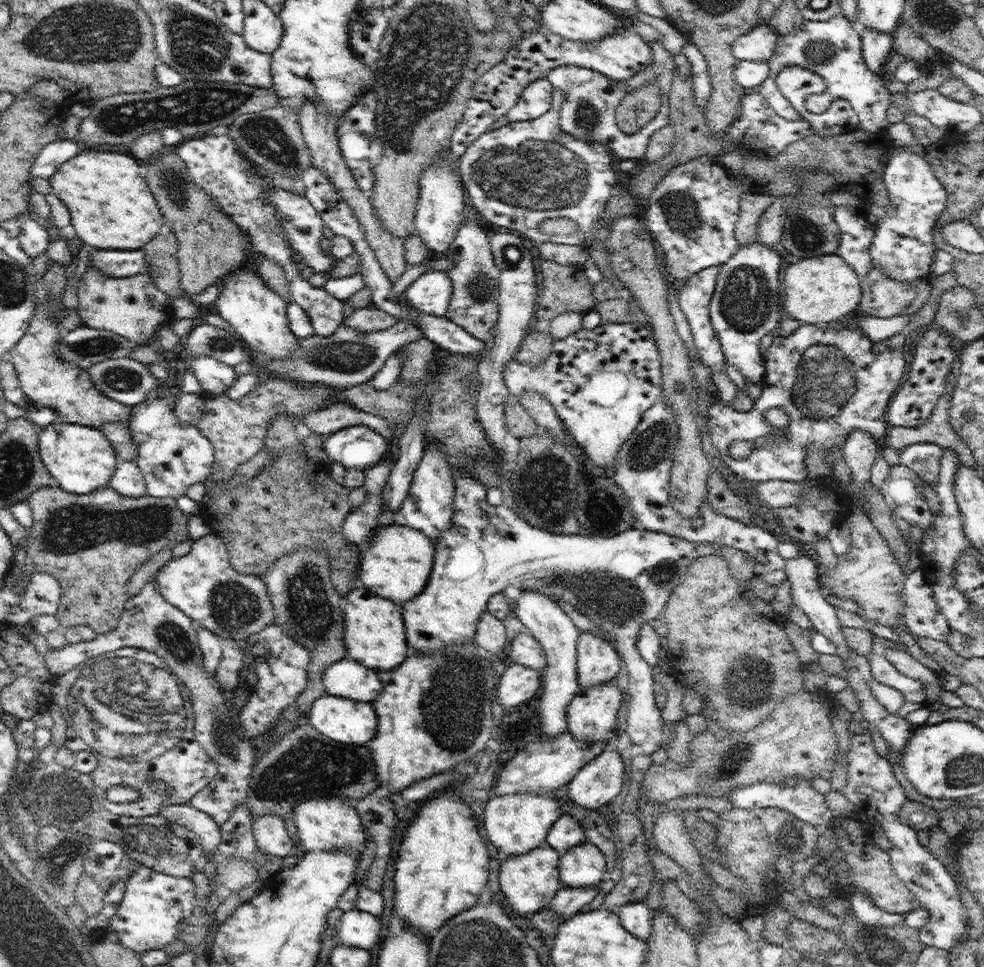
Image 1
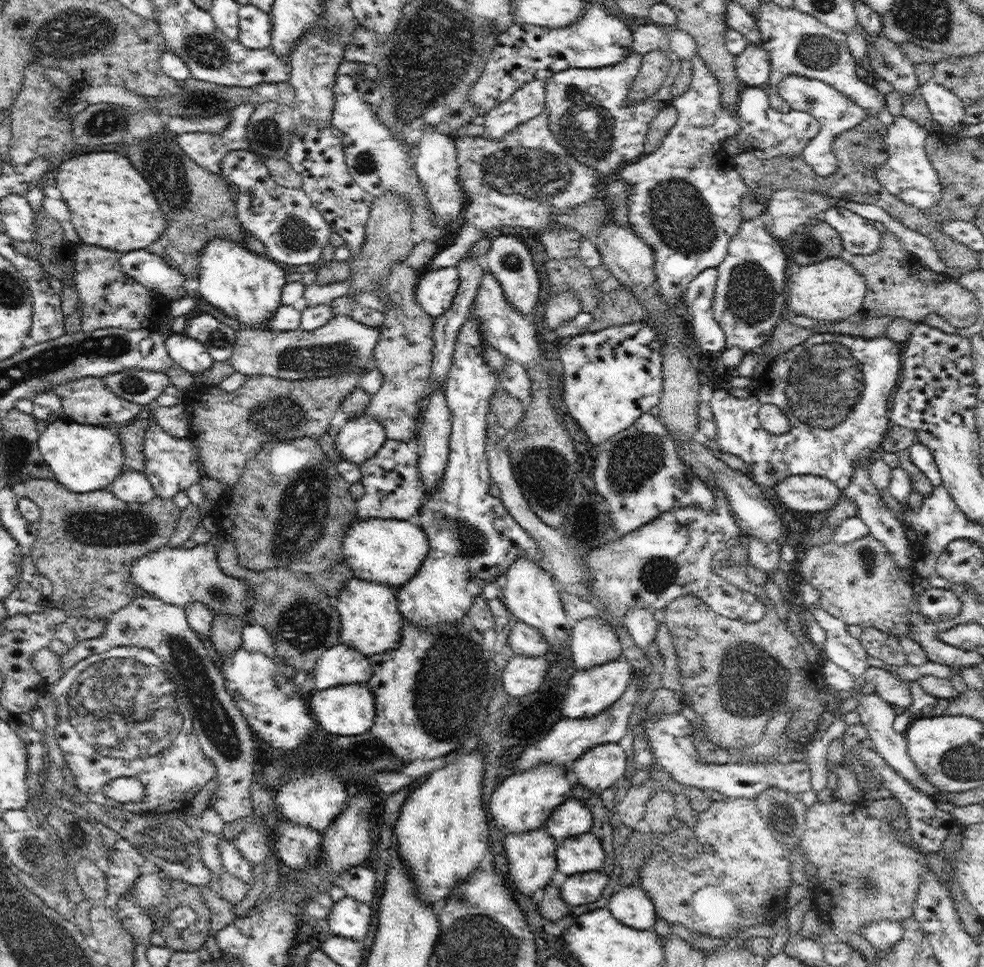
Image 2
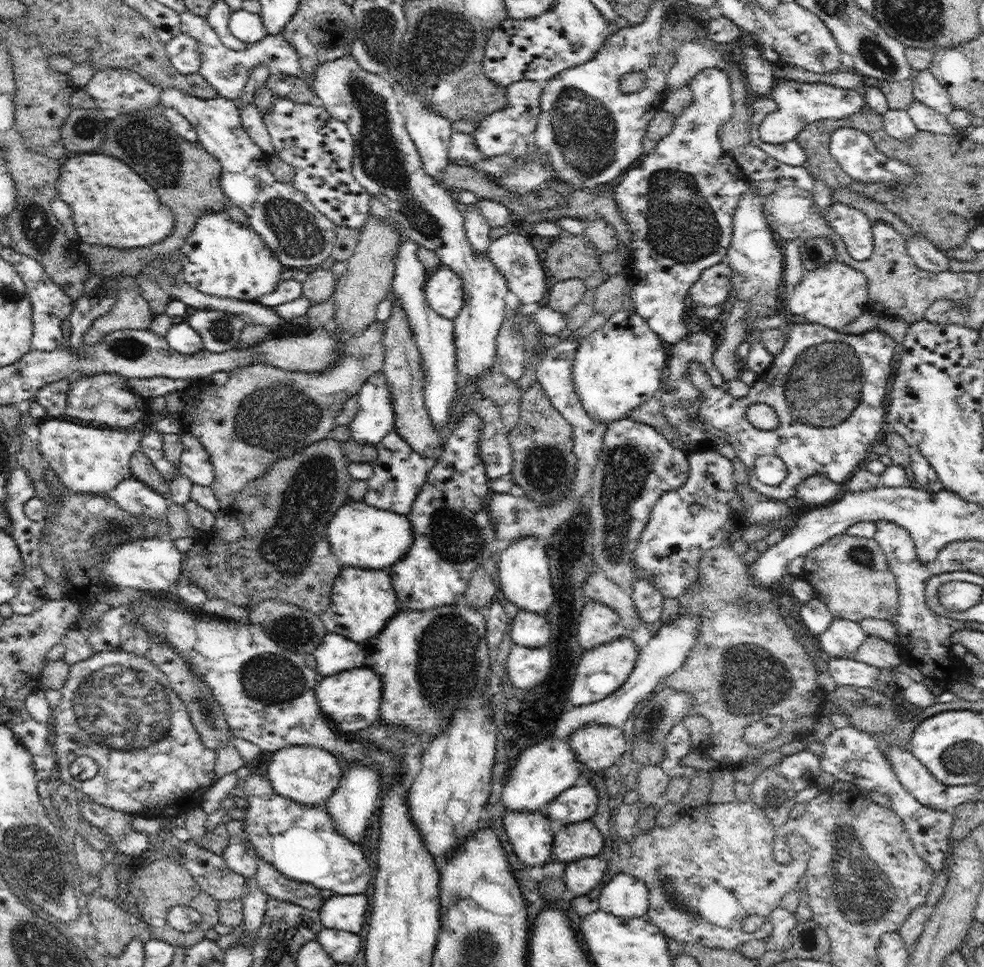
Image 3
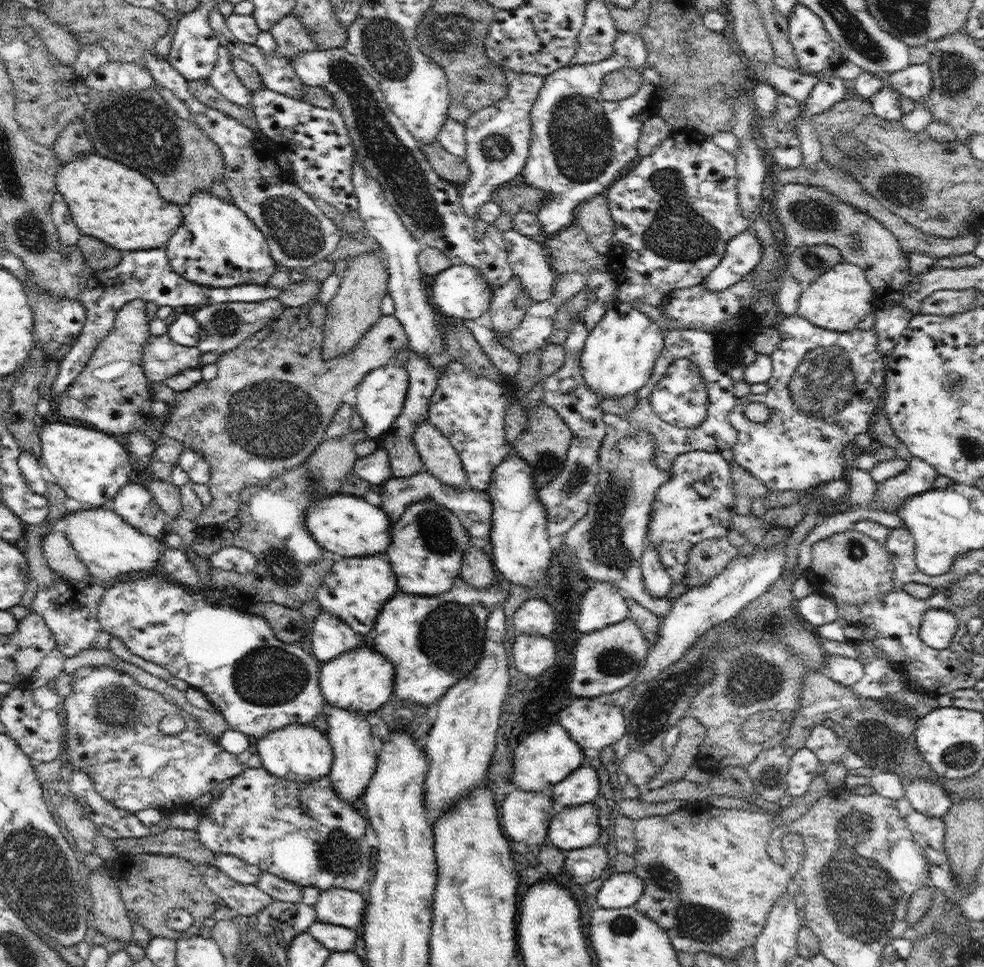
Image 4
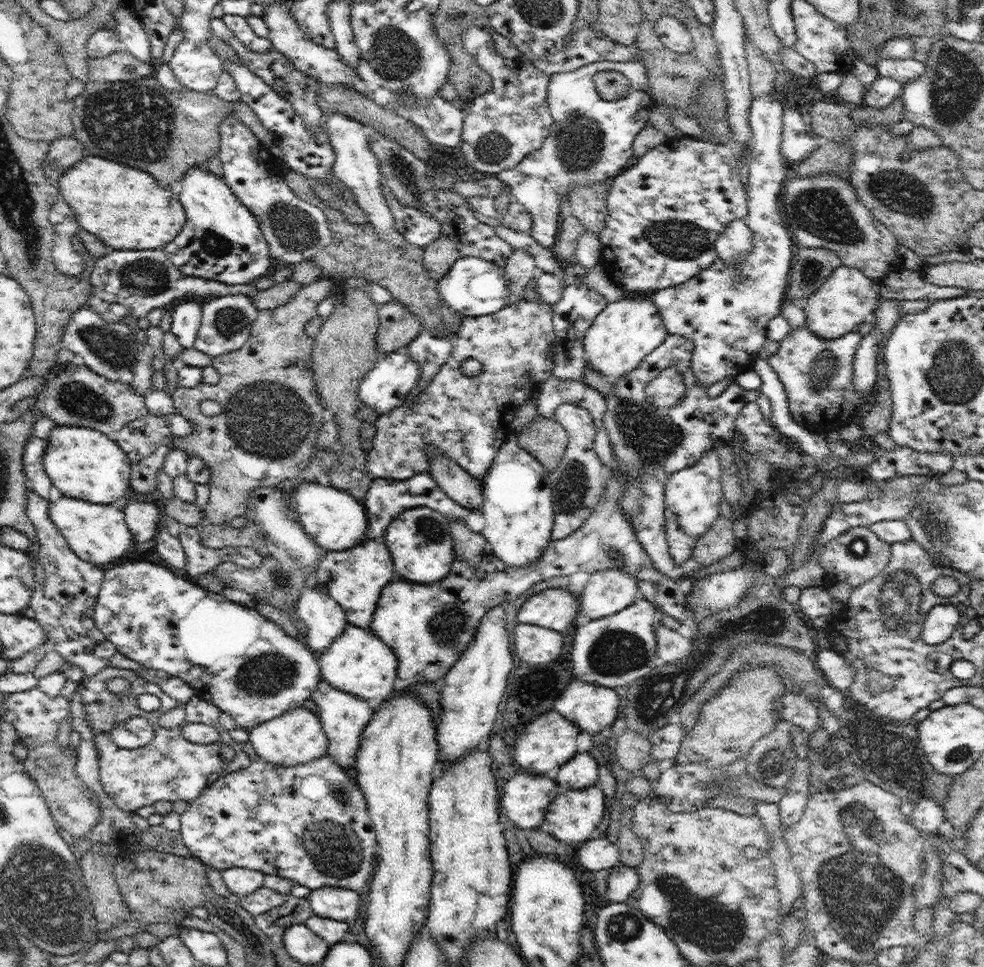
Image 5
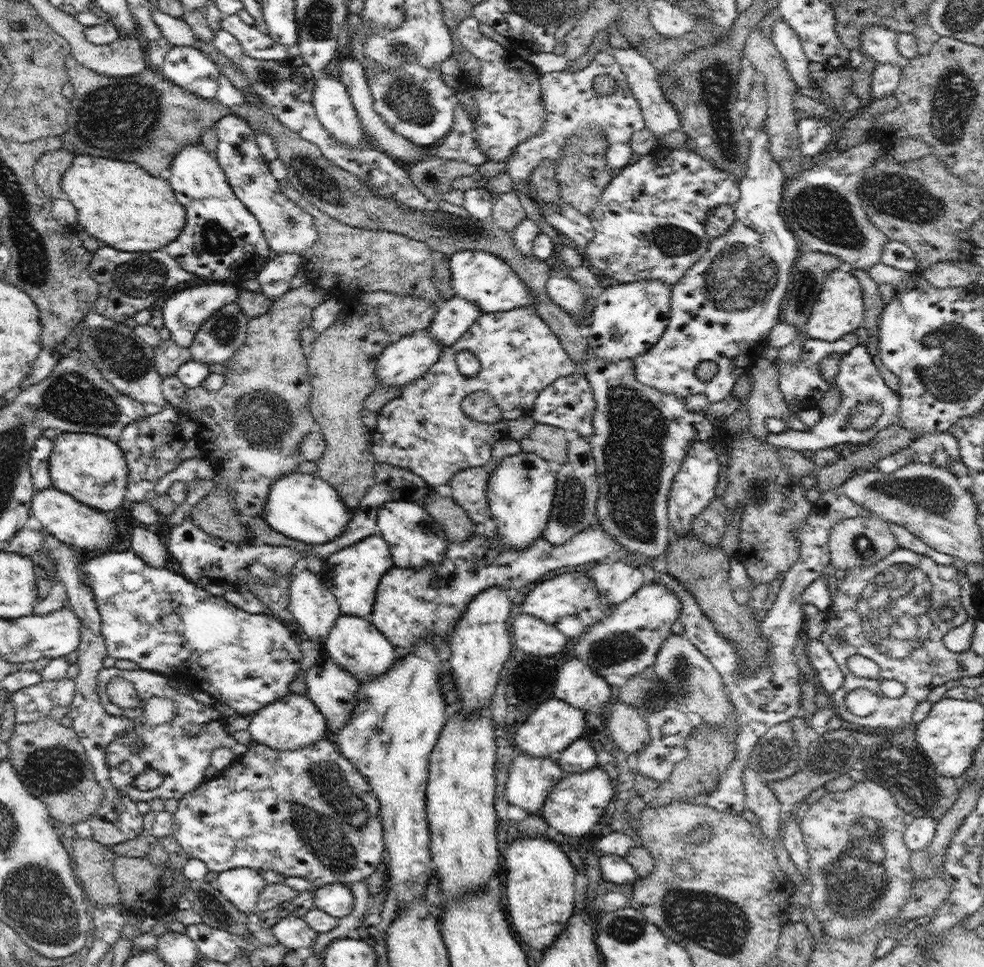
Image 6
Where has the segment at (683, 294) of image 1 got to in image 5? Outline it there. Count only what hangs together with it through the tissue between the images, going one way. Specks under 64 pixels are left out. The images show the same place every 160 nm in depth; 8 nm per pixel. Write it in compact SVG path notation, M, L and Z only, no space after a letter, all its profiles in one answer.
M744 219L734 220L726 227L724 233L716 239L714 246L718 257L726 265L738 263L738 259L748 255L754 247L752 232L746 226Z

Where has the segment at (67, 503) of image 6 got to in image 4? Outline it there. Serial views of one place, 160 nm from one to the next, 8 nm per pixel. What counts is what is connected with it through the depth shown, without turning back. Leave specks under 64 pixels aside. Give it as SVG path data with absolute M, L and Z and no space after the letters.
M100 506L67 512L56 522L56 527L68 537L89 574L103 582L130 576L140 570L144 573L160 571L160 556L165 547L162 539L136 530L112 510Z

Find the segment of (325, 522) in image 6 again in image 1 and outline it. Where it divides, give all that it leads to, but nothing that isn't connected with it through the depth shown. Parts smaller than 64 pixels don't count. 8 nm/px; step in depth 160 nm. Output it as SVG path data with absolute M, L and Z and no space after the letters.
M392 523L379 528L368 545L359 548L358 582L367 590L402 604L416 598L429 582L435 543L423 532Z

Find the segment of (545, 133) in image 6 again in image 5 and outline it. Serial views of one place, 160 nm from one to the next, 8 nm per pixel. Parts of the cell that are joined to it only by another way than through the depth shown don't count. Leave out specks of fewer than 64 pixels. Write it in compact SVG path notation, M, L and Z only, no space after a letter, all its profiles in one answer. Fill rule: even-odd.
M637 43L633 44L635 59L628 62L600 61L587 64L570 72L551 74L547 86L547 105L553 121L549 133L538 150L527 154L514 168L509 168L496 174L496 178L505 182L511 188L511 194L515 200L521 202L532 218L532 229L530 235L534 240L552 251L559 234L560 216L562 215L562 202L567 194L575 186L585 184L602 184L611 182L618 176L634 159L633 142L637 134L649 122L649 114L655 109L656 101L649 85L648 71L645 62L638 51L642 51ZM601 70L617 70L628 77L632 91L624 99L610 101L604 100L594 86L594 75Z

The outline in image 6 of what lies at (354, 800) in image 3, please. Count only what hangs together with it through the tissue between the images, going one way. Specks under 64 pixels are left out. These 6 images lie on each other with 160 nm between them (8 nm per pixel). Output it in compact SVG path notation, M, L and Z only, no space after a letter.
M322 654L321 659L310 666L304 678L306 678L307 685L306 695L326 718L328 735L331 737L336 731L340 731L342 727L348 725L348 721L352 717L352 710L356 707L356 692L360 689L362 682L325 654Z

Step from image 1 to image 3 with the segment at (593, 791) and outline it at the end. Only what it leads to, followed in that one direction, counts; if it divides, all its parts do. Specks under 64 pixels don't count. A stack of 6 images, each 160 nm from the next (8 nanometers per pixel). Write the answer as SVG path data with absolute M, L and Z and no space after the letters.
M586 725L584 729L574 731L574 735L570 735L567 741L576 754L576 759L594 773L602 773L610 769L614 763L620 763L622 755L626 752L626 740L622 729L610 725Z

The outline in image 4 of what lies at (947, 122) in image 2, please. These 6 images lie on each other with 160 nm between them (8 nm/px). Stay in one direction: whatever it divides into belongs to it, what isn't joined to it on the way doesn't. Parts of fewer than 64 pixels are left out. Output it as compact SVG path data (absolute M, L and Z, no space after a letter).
M911 64L904 70L892 72L885 83L890 84L900 95L909 96L916 105L923 102L932 88L931 70L928 64Z

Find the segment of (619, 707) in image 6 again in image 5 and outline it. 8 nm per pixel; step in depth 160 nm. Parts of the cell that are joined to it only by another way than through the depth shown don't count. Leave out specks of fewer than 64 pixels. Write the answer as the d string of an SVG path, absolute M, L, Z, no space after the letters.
M626 728L622 736L616 739L615 752L619 766L627 770L628 773L642 770L644 766L652 761L652 758L650 758L651 742L648 738Z

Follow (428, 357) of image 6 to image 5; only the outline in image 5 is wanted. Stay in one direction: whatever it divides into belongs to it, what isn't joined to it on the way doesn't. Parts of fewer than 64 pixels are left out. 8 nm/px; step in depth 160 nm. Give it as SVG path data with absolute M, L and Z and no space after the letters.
M408 347L396 350L390 355L380 356L359 384L360 400L368 408L380 414L388 414L391 410L407 402L409 392L416 386L421 370L418 363L408 355Z

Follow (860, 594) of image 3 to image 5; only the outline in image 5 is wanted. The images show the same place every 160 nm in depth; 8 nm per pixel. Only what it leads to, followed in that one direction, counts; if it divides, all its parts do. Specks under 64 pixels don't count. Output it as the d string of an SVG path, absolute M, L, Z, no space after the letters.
M854 526L824 545L819 556L819 565L824 568L824 574L826 574L825 586L831 582L843 580L852 588L856 588L884 573L890 557L890 544L884 542L869 526Z

